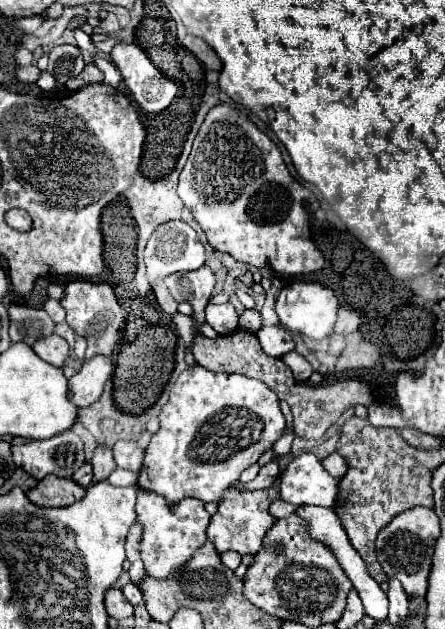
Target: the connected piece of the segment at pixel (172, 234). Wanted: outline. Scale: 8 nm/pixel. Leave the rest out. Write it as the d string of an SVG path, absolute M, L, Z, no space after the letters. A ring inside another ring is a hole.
M168 221L160 225L152 237L148 239L146 251L144 251L144 261L148 269L148 279L154 283L156 279L164 279L170 273L178 271L194 271L204 265L204 247L198 239L198 233L186 225L184 221Z

